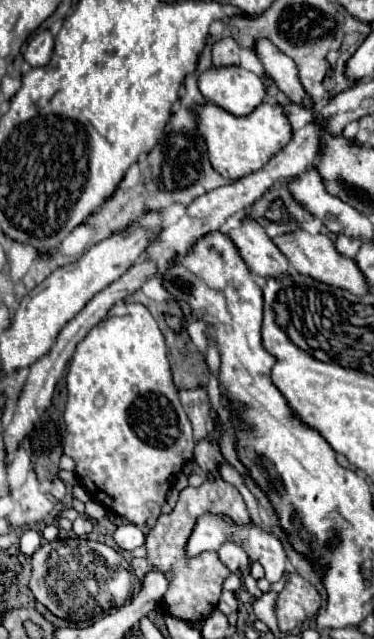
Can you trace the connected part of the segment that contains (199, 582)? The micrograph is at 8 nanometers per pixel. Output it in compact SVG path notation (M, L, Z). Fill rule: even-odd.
M207 479L201 487L187 487L181 491L179 501L171 515L159 515L157 523L149 529L145 549L145 559L133 559L133 571L143 581L147 571L161 571L169 579L169 593L163 595L159 605L167 615L173 615L177 619L183 619L187 623L205 621L217 607L217 601L223 591L223 581L231 575L231 571L221 563L217 551L205 551L195 557L187 557L185 547L187 539L191 537L191 531L199 519L199 515L227 515L229 519L235 519L235 523L249 525L249 513L245 507L245 501L241 493L223 479ZM137 563L137 565L135 565Z

